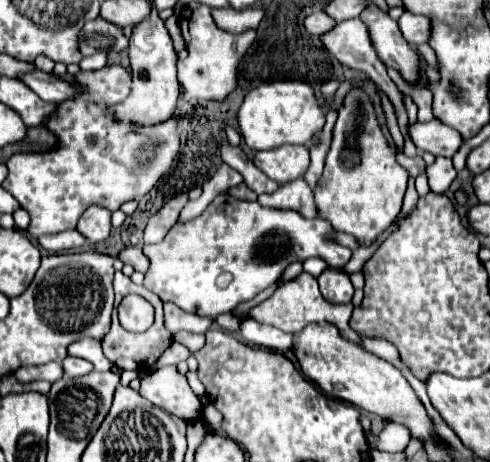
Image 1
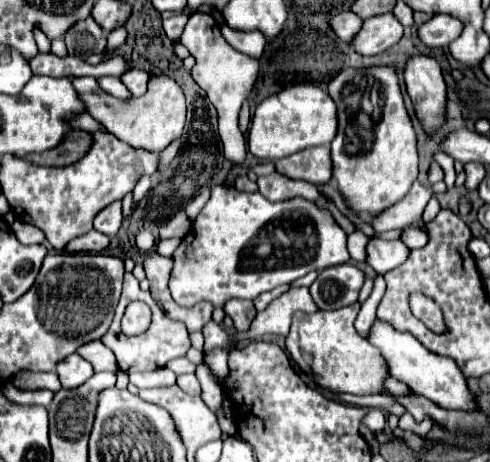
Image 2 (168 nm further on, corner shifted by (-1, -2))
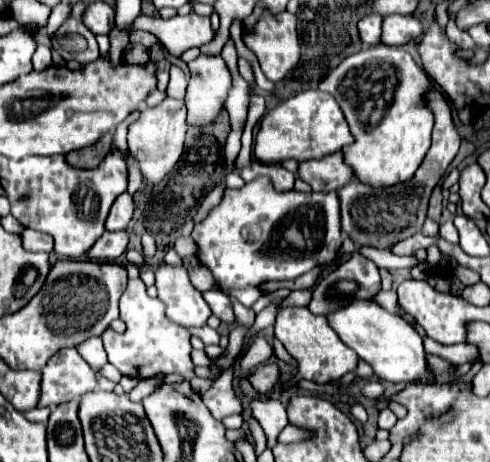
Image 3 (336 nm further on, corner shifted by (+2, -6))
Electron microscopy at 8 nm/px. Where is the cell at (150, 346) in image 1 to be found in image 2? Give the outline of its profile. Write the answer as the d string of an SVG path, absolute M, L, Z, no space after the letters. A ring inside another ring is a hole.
M125 272L123 292L121 292L119 306L117 306L117 310L115 310L113 324L111 324L111 328L107 330L107 334L101 338L103 344L113 350L113 354L115 354L115 358L117 358L117 364L119 364L119 370L123 370L123 372L127 372L127 374L131 374L131 372L151 372L151 370L163 368L163 366L165 366L169 360L173 360L173 358L185 356L185 352L187 352L189 346L191 346L191 344L189 344L189 336L187 336L187 328L185 328L181 322L169 320L157 304L155 304L155 320L151 322L151 326L147 328L147 332L143 332L141 336L125 336L125 334L121 332L121 316L123 316L125 306L127 306L131 300L155 302L149 292L143 292L143 290L139 288L137 278L135 278L131 272Z

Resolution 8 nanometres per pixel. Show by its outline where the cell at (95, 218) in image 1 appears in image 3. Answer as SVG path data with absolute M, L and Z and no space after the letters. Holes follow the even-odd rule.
M124 192L112 204L110 216L106 220L106 230L110 230L110 232L126 230L128 222L132 220L132 214L134 214L134 198L128 192Z

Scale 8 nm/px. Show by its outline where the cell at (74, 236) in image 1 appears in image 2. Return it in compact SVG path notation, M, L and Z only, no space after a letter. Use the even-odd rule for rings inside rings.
M91 230L79 238L73 238L65 246L65 252L101 252L107 246L109 246L109 238L97 230Z

